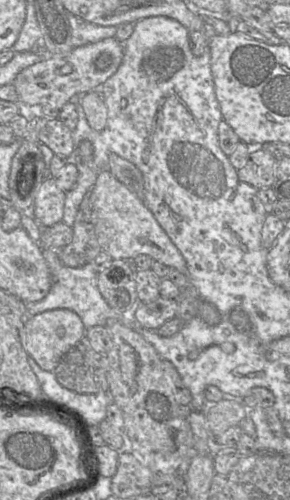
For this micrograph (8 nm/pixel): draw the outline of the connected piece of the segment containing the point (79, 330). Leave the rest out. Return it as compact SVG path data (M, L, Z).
M71 310L45 311L26 318L24 348L42 370L53 372L62 357L86 335L87 330L80 317Z

